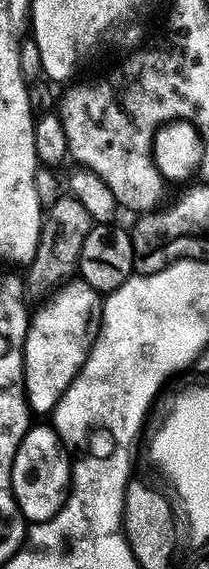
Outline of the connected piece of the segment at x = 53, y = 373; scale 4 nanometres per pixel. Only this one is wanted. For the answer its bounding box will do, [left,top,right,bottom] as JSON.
[24,278,102,397]

